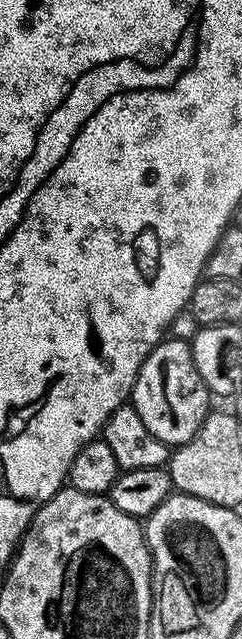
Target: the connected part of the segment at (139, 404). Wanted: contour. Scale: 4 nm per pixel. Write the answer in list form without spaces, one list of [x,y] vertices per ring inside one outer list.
[[[164,339],[145,359],[135,385],[131,388],[129,401],[152,435],[157,435],[157,439],[161,439],[169,447],[178,447],[193,439],[206,419],[209,412],[207,397],[209,398],[209,390],[193,363],[190,344]]]

